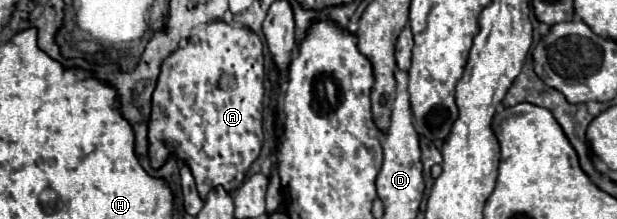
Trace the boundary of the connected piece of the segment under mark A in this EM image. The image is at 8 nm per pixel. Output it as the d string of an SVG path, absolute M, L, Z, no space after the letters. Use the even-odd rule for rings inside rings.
M211 22L197 30L161 66L149 122L151 166L159 168L167 160L169 152L175 152L191 168L203 200L215 186L225 186L225 190L235 192L243 184L249 166L263 146L263 80L263 44L253 30L245 26L231 26L227 22Z

